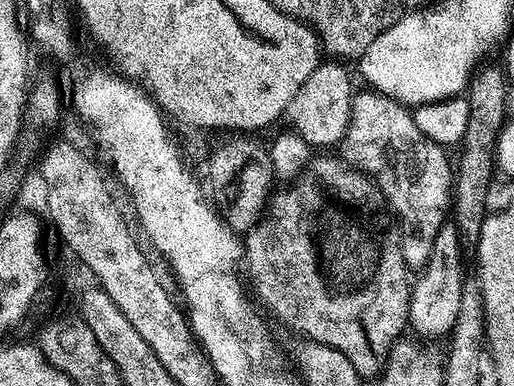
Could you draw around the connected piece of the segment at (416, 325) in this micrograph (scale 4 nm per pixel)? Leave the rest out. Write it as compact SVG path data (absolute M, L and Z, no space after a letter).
M445 220L438 235L434 235L434 247L430 251L422 272L417 276L421 277L417 281L415 278L411 286L412 297L408 301L408 325L413 334L432 339L436 337L434 335L451 334L456 326L456 318L460 315L460 300L466 288L460 245L462 246L462 238L455 220Z

